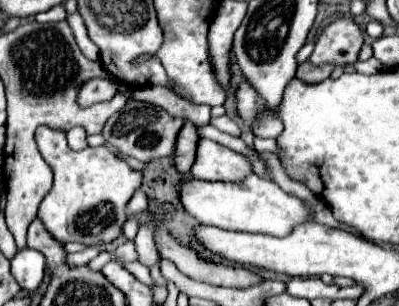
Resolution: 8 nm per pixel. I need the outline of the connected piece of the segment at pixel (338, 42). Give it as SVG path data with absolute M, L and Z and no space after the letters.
M338 17L322 29L308 61L312 61L312 65L330 63L334 67L356 63L362 43L364 31L360 29L360 25L354 19Z

